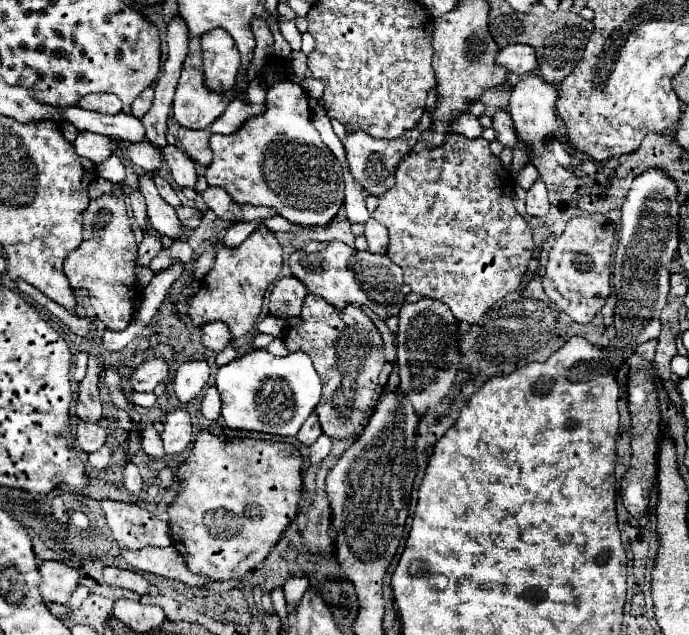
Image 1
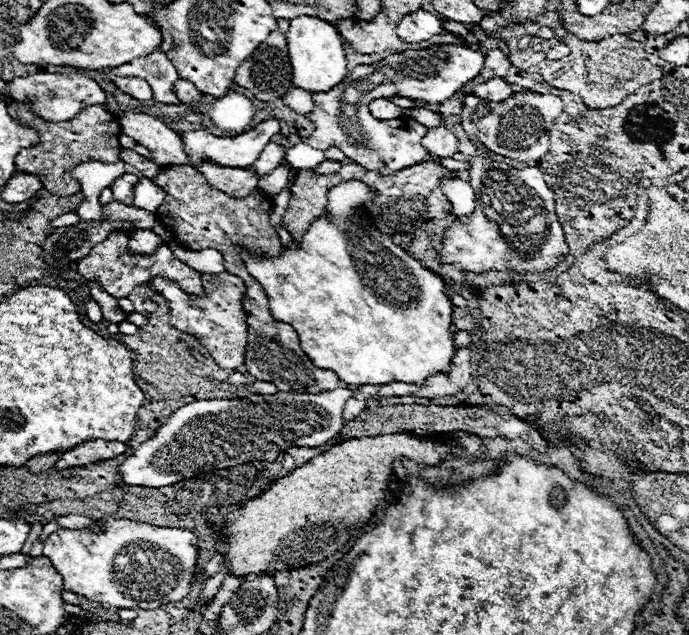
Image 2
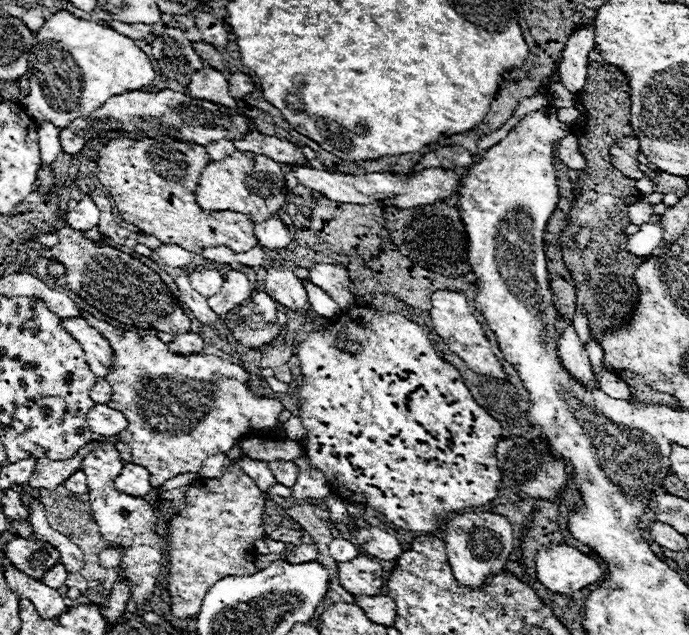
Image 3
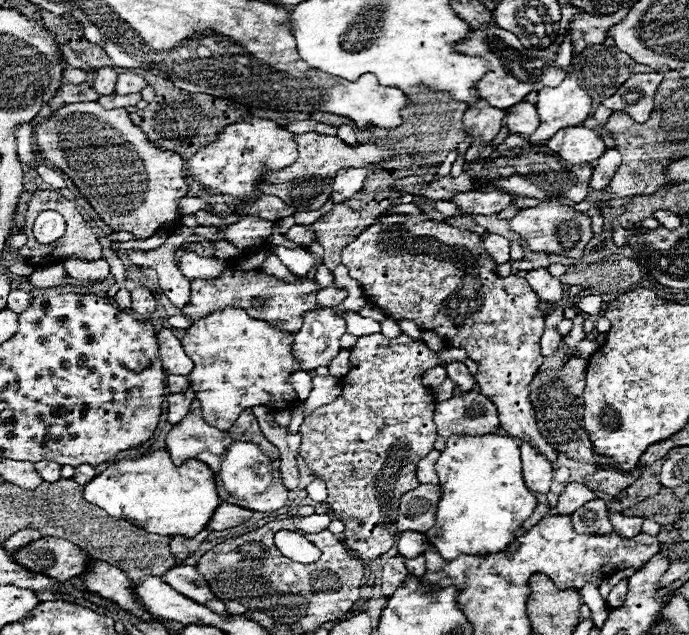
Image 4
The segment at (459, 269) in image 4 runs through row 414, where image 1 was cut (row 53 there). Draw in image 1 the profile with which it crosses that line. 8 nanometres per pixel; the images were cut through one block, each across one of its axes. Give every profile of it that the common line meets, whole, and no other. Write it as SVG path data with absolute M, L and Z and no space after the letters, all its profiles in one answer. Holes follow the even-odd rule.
M512 44L498 52L498 64L506 66L508 72L528 74L538 68L534 48L528 44Z

